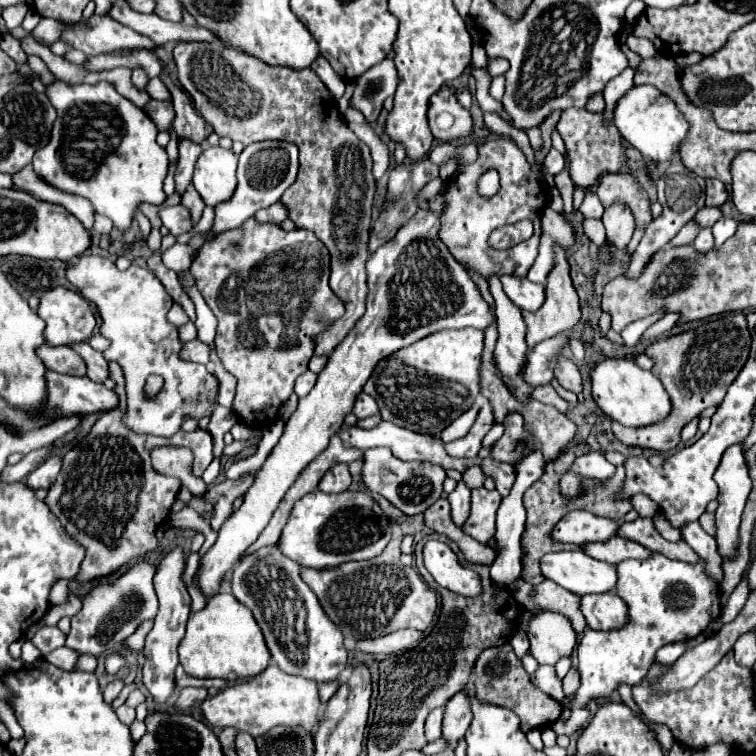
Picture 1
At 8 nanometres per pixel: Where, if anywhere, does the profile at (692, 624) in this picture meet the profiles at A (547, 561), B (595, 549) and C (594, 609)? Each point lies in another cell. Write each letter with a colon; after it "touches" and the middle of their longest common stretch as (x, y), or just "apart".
A: touches (616, 577)
B: touches (634, 558)
C: touches (617, 627)

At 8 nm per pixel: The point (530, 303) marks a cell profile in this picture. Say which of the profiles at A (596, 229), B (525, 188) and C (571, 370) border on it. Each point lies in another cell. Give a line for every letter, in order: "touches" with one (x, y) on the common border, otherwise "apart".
A: apart
B: touches (512, 276)
C: apart

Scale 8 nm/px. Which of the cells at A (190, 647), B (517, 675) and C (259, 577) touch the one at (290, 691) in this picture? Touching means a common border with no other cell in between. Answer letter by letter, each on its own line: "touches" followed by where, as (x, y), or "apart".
A: touches (252, 676)
B: apart
C: touches (294, 675)

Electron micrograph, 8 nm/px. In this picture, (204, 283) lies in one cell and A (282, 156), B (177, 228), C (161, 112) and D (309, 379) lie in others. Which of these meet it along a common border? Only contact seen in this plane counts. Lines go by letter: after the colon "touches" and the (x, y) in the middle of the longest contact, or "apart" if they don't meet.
A: touches (232, 228)
B: apart
C: apart
D: touches (297, 378)

